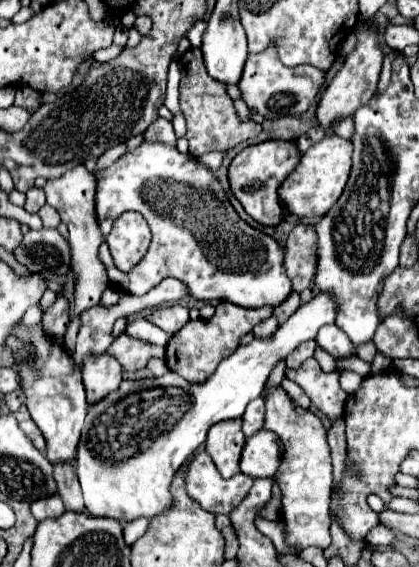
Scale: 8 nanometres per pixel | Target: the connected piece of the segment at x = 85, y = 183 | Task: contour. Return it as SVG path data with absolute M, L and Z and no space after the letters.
M76 165L64 175L56 179L48 179L44 185L48 205L52 205L60 213L60 219L68 227L68 233L70 233L72 273L76 275L76 281L74 281L74 317L64 335L64 347L68 351L74 349L76 333L80 329L80 319L78 319L80 313L98 305L102 291L108 287L106 267L102 265L102 261L98 261L98 247L104 241L104 237L102 233L98 233L98 223L94 221L94 189L96 189L96 177L84 165Z

